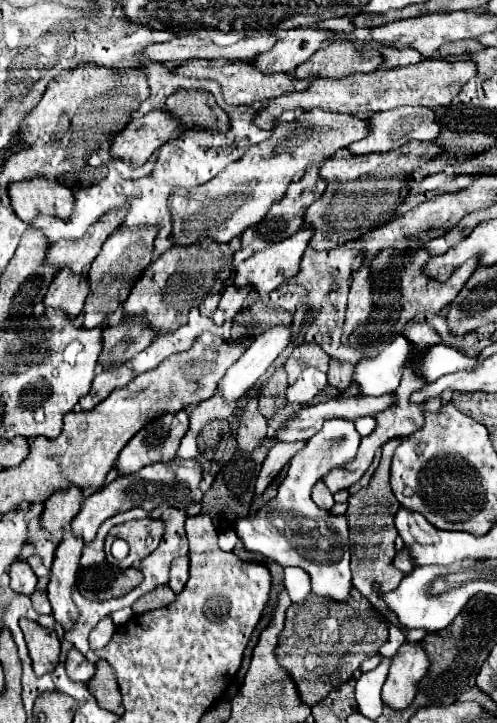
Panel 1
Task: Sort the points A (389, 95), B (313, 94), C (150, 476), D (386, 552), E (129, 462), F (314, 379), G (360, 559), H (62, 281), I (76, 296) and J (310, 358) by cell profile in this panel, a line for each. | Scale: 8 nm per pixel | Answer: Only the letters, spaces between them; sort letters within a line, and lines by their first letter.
A B
C
D G
E
F
H I
J

